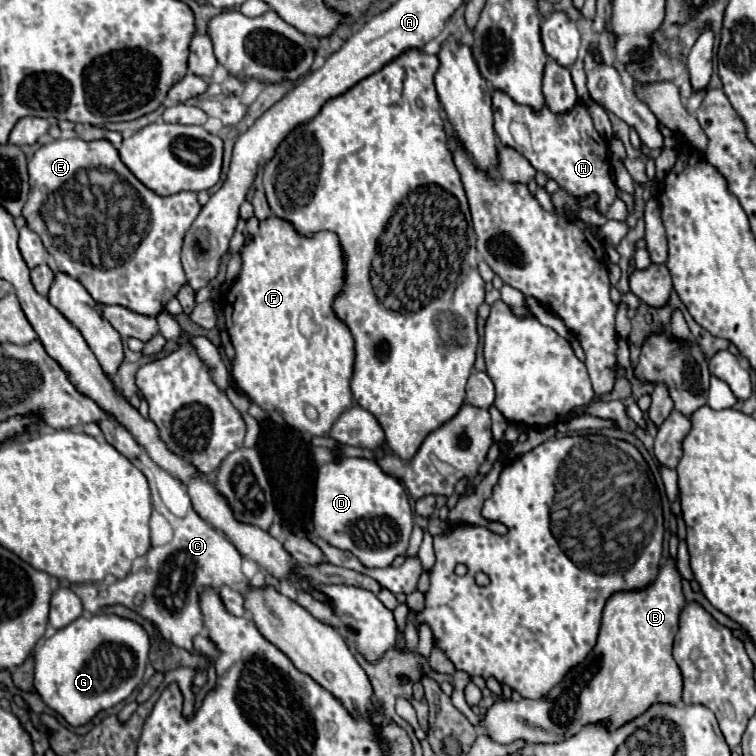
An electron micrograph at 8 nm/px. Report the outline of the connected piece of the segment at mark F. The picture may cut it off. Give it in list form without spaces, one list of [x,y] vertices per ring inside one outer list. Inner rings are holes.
[[[270,216],[260,222],[258,234],[244,242],[240,256],[242,270],[224,294],[224,298],[234,298],[228,318],[228,334],[236,350],[232,362],[234,384],[254,404],[268,412],[278,412],[290,426],[312,436],[326,436],[336,418],[354,402],[350,392],[354,340],[346,322],[332,308],[346,282],[346,260],[340,238],[328,230],[304,236],[288,220]],[[304,314],[310,314],[310,322],[302,322]]]

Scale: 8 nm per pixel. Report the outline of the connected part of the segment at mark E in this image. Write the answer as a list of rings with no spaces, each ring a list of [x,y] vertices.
[[[60,138],[36,150],[28,162],[30,194],[24,206],[28,228],[34,230],[56,262],[58,272],[76,278],[100,304],[120,304],[138,314],[156,316],[186,284],[180,248],[186,230],[200,212],[196,194],[180,192],[168,198],[148,190],[120,160],[108,140],[86,142]]]

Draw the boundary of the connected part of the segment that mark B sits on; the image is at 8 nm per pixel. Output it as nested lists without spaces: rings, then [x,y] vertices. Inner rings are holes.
[[[668,558],[652,586],[638,592],[618,592],[606,602],[598,642],[584,660],[584,664],[570,670],[566,678],[558,686],[554,686],[548,696],[540,700],[498,700],[492,708],[488,708],[486,718],[482,720],[482,728],[486,728],[488,736],[500,744],[512,744],[514,740],[556,744],[572,738],[586,724],[608,724],[612,730],[618,730],[626,722],[632,722],[634,718],[644,714],[654,704],[680,704],[682,674],[672,658],[672,644],[678,632],[678,614],[684,604],[686,600],[682,594],[680,574],[676,570],[676,564]]]

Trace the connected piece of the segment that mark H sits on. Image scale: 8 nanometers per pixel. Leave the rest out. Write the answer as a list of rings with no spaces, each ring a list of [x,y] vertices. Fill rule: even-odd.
[[[494,92],[492,110],[494,110],[494,130],[502,146],[510,146],[518,150],[538,172],[544,172],[548,180],[554,180],[572,198],[582,200],[590,194],[596,194],[598,214],[604,216],[608,212],[610,204],[616,198],[616,186],[610,178],[608,142],[592,126],[590,114],[582,102],[578,102],[568,114],[552,114],[548,108],[540,110],[540,114],[532,114],[532,110],[524,106],[516,106],[512,98],[508,98],[504,92]],[[512,124],[526,126],[530,138],[528,146],[520,146],[514,140]]]

